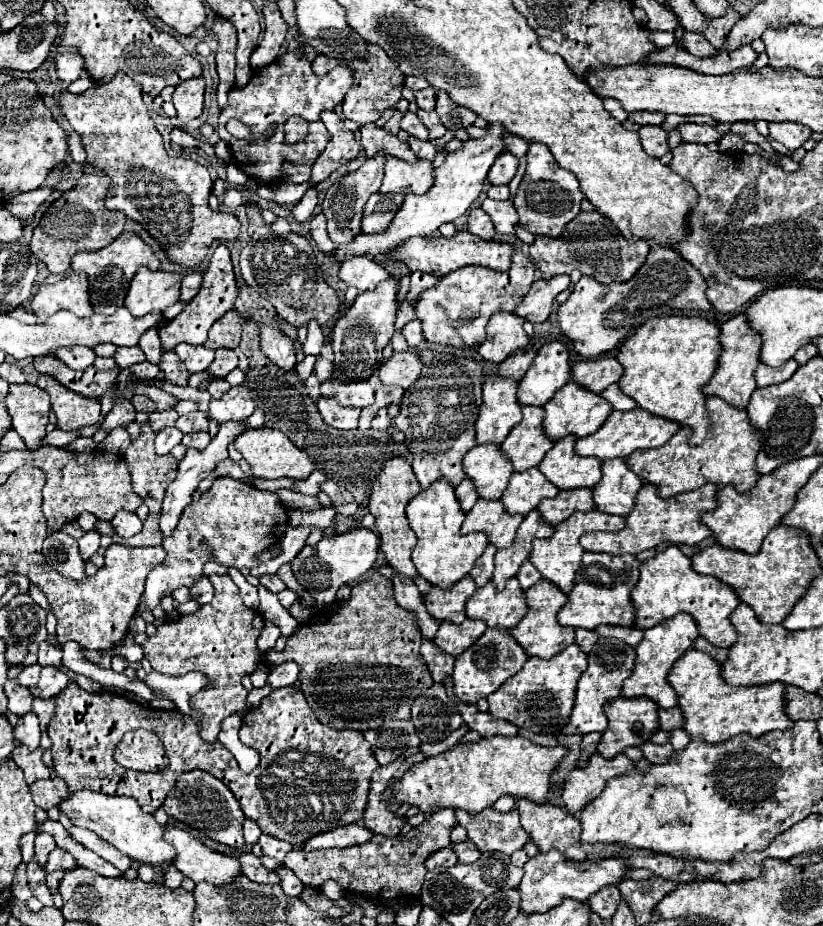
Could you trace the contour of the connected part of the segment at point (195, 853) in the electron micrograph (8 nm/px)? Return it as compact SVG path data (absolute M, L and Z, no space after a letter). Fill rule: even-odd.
M166 823L162 825L162 829L164 839L176 849L176 861L172 865L194 883L208 881L214 885L224 885L240 873L240 863L234 855L212 851L200 839L192 837L180 827L172 827Z

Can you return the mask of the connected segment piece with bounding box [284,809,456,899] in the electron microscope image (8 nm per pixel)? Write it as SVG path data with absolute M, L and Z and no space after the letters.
M440 809L432 817L426 817L424 823L420 827L414 827L406 837L402 837L402 835L396 835L396 837L374 835L364 845L354 845L342 849L330 848L320 849L320 851L305 851L296 847L286 857L284 865L294 871L294 874L302 881L305 887L320 887L326 879L334 879L336 883L340 883L340 887L344 891L348 891L348 893L364 893L364 895L370 895L374 899L394 899L398 895L414 895L414 897L418 897L420 895L420 885L422 885L424 875L426 875L426 867L424 867L426 857L430 853L450 845L450 829L454 825L456 825L454 811L452 809Z

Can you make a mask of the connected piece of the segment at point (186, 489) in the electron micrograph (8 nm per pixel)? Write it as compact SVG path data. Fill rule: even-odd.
M226 421L224 425L218 427L218 433L210 439L210 443L208 443L206 449L202 449L202 451L198 451L198 449L186 449L186 455L184 455L184 459L182 459L180 465L178 465L178 475L176 475L176 479L168 485L166 497L164 497L164 503L162 503L160 531L164 533L164 537L168 537L168 535L174 531L174 527L176 527L176 523L178 523L178 519L180 519L180 513L184 511L186 505L190 505L190 497L192 497L192 493L196 491L198 481L204 479L204 477L208 477L210 471L212 471L218 463L222 463L224 459L228 459L228 445L230 445L242 431L246 431L246 429L248 429L246 421L236 421L236 423L234 423L234 421Z

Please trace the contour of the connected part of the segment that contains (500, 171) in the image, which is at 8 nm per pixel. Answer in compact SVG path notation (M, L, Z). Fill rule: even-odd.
M510 151L508 153L500 153L500 157L494 161L492 169L488 171L488 181L492 185L506 185L512 181L514 173L516 173L516 167L518 167L518 157L512 155Z

